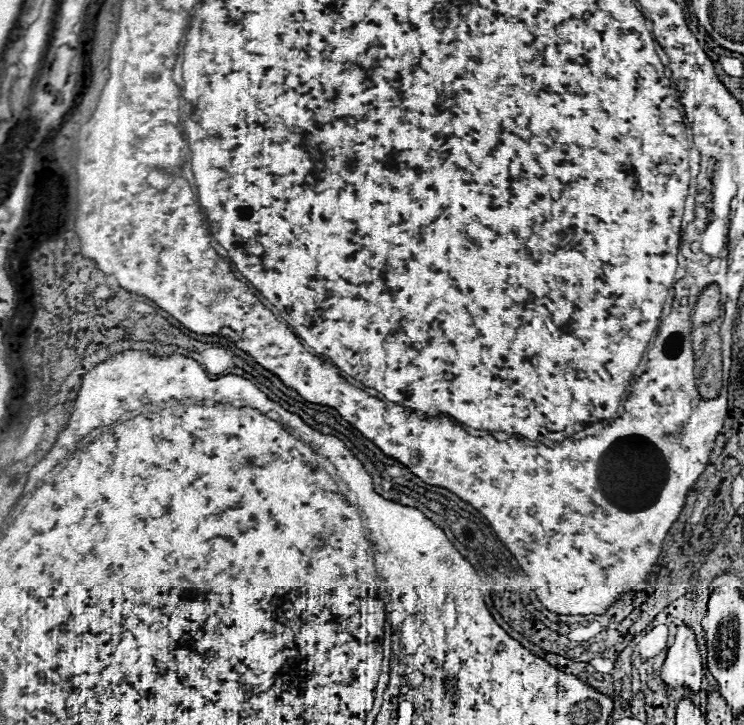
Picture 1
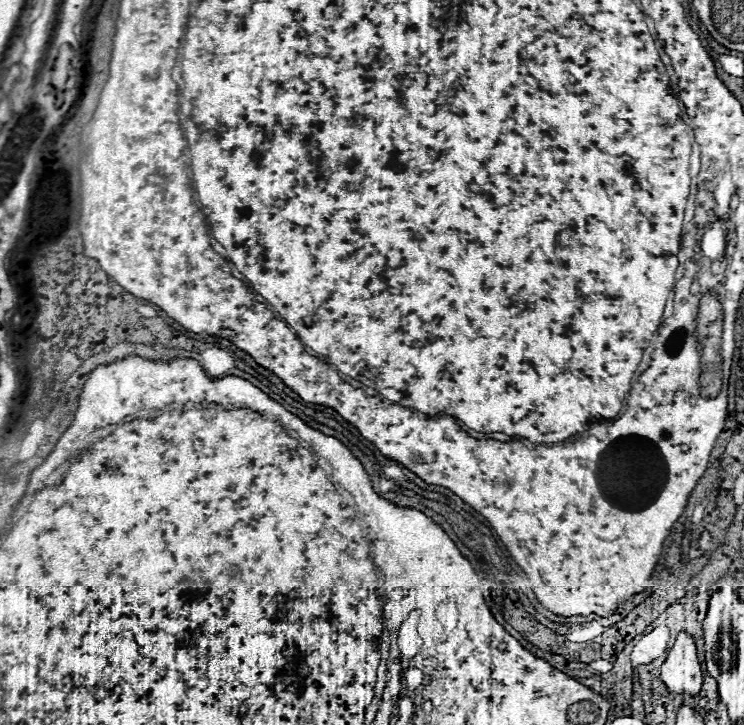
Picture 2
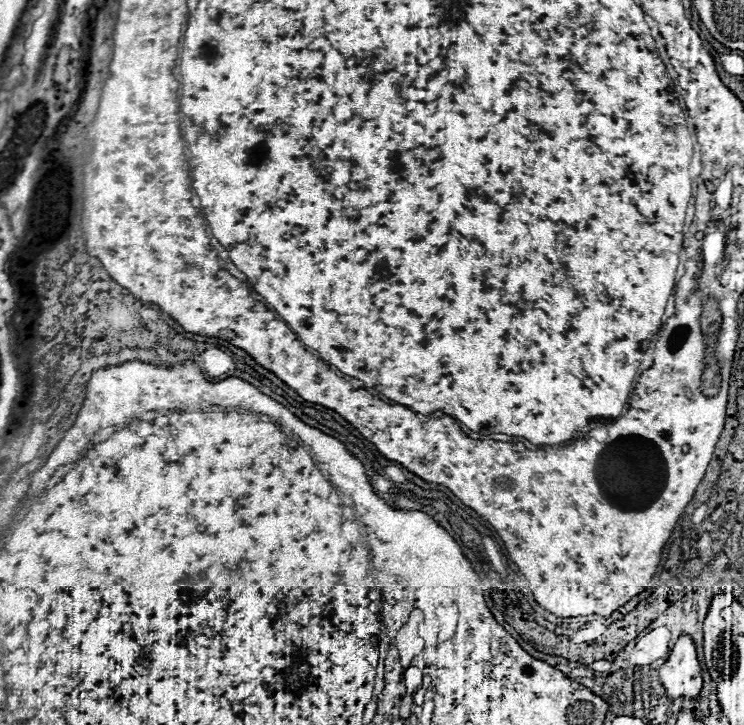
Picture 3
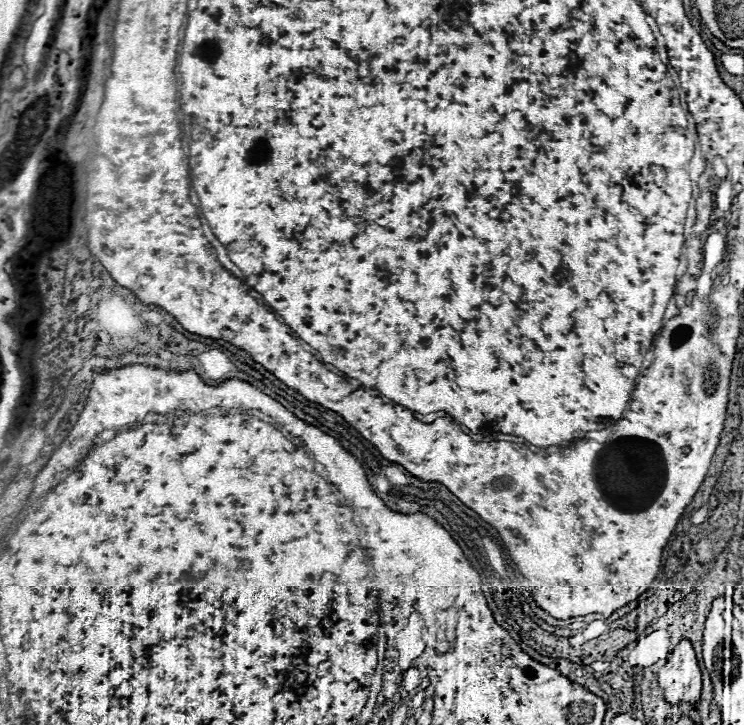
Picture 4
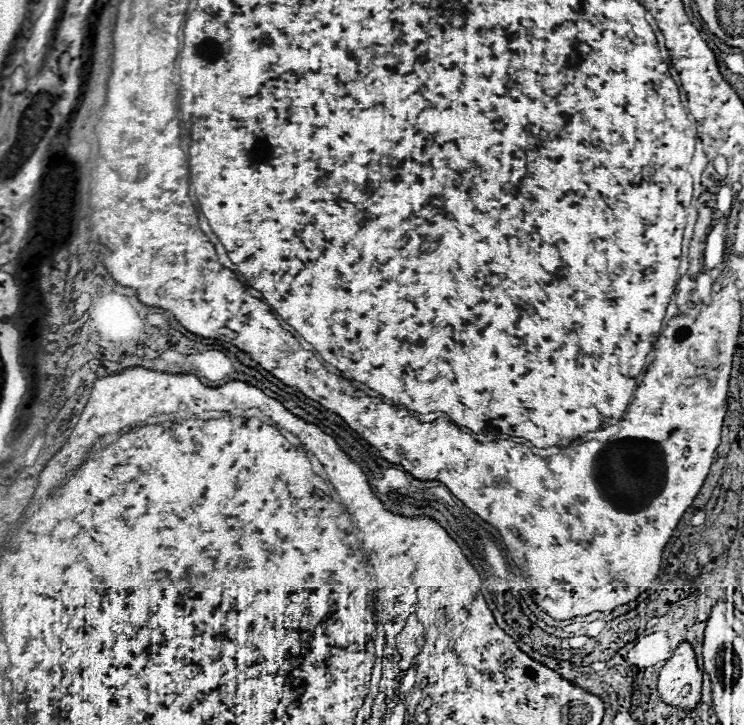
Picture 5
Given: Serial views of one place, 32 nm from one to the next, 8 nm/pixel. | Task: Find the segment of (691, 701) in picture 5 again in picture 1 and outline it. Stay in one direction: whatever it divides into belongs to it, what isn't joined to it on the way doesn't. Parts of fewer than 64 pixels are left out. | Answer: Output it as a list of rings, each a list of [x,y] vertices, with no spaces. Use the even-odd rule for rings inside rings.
[[[688,628],[678,630],[660,674],[668,688],[688,688],[694,694],[700,692],[700,682],[704,678],[702,658],[694,634]]]

